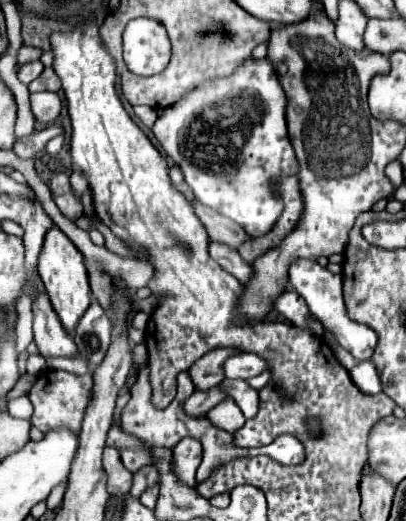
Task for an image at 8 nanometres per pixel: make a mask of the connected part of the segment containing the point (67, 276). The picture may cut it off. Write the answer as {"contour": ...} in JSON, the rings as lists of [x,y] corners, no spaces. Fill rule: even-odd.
{"contour":[[[53,227],[45,235],[45,245],[39,255],[39,275],[41,275],[41,281],[45,283],[45,291],[51,299],[55,313],[59,315],[61,325],[65,327],[65,331],[71,333],[73,327],[77,327],[81,315],[91,305],[91,287],[89,287],[89,277],[87,277],[81,251],[67,239],[65,233],[59,231],[59,227]]]}

